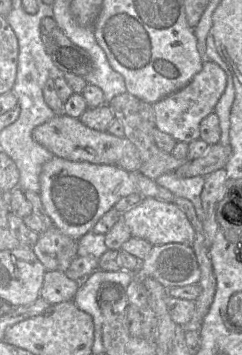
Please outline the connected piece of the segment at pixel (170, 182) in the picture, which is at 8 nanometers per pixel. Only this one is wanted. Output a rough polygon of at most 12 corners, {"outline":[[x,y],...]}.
{"outline":[[167,173],[155,182],[194,205],[204,220],[204,176],[181,178]]}

